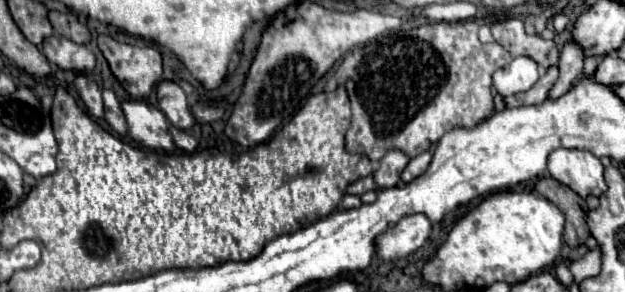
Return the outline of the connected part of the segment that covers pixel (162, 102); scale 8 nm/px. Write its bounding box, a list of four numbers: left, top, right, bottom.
[156,81,194,129]

